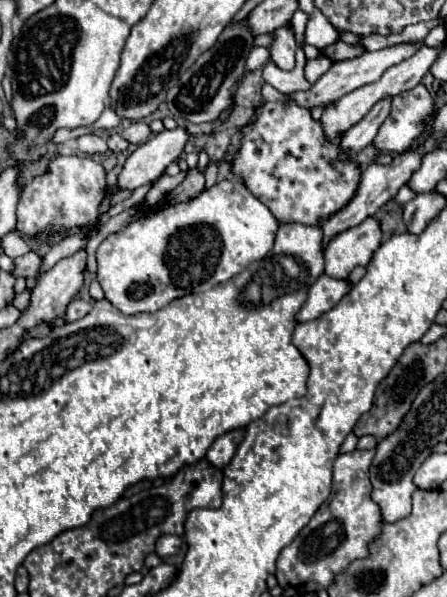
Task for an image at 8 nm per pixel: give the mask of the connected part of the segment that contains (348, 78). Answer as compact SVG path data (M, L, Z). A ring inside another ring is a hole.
M416 41L416 43L398 43L398 45L392 45L392 47L384 47L380 51L372 51L372 53L366 51L360 57L354 57L354 59L334 61L332 67L312 85L310 91L306 91L306 93L292 93L288 97L294 99L294 101L298 101L298 105L308 107L308 109L312 109L314 105L324 107L324 105L328 105L332 101L338 101L340 97L344 97L346 93L350 93L350 91L354 91L354 89L358 89L362 85L368 85L368 83L378 81L388 67L392 67L392 65L396 65L396 63L412 57L420 47L422 47L420 41Z

